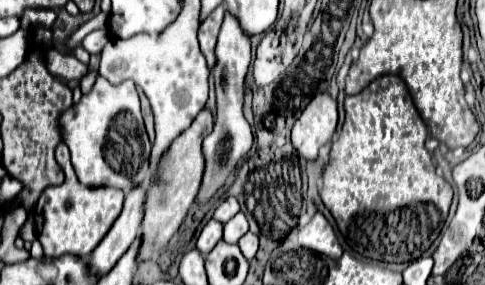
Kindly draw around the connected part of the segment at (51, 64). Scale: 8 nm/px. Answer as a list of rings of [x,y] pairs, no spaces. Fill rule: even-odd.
[[[51,48],[47,52],[47,60],[45,60],[45,66],[47,70],[57,76],[57,78],[63,78],[63,80],[80,80],[87,74],[89,68],[85,64],[81,64],[75,56],[67,56],[67,54],[61,54],[59,50]]]

